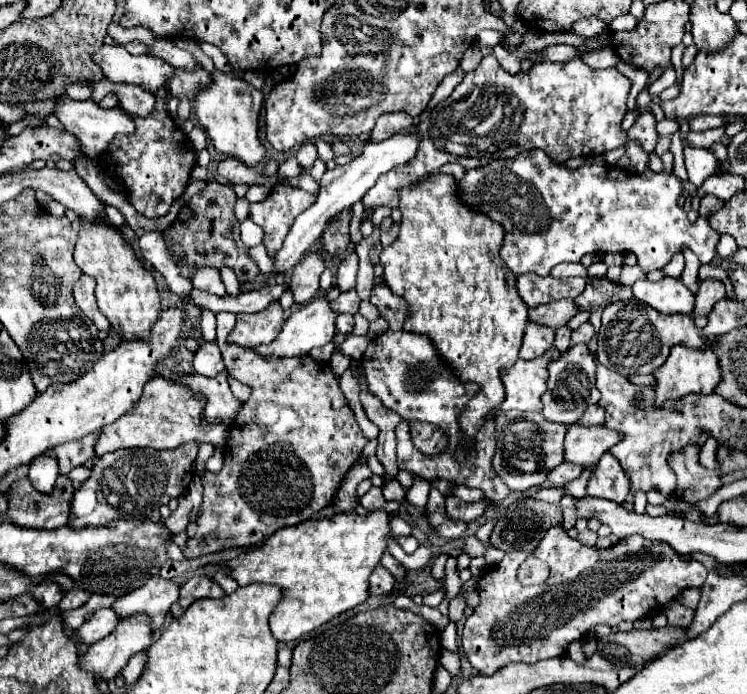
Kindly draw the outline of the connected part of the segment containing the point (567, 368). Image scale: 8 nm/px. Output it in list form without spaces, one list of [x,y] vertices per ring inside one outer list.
[[[579,343],[571,349],[567,349],[557,361],[549,363],[549,381],[547,391],[541,397],[543,401],[543,415],[547,421],[555,423],[577,423],[577,419],[583,415],[583,411],[589,405],[595,405],[599,401],[599,391],[595,387],[595,361],[589,353],[585,343]]]

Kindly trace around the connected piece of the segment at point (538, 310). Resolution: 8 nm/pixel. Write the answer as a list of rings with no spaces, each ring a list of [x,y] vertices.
[[[551,301],[551,305],[539,305],[529,309],[529,321],[537,325],[547,325],[551,329],[559,329],[577,313],[577,305],[573,301]]]

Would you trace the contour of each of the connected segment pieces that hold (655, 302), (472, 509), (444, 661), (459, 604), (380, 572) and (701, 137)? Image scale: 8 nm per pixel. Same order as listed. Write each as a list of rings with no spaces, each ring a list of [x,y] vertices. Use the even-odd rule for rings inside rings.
[[[647,279],[637,281],[633,287],[633,297],[645,305],[651,305],[659,313],[685,313],[691,315],[695,297],[679,279],[661,279],[651,283]]]
[[[447,497],[445,501],[445,517],[451,517],[453,521],[473,523],[477,517],[485,513],[489,507],[489,501],[477,501],[477,503],[465,503],[457,497]]]
[[[445,649],[442,650],[442,656],[440,655],[439,662],[442,664],[447,671],[452,676],[458,676],[460,674],[460,656],[457,653],[453,653],[447,651]]]
[[[457,595],[455,599],[451,599],[451,603],[449,603],[449,621],[453,621],[455,625],[461,623],[463,609],[465,609],[465,599],[461,595]]]
[[[379,565],[373,571],[373,575],[371,575],[369,581],[371,581],[371,587],[369,587],[369,593],[371,595],[385,595],[385,593],[389,593],[395,587],[393,575],[383,565]]]
[[[715,127],[715,129],[709,129],[709,131],[701,131],[701,133],[689,131],[685,135],[685,139],[691,143],[691,147],[709,147],[709,145],[713,145],[717,141],[723,141],[725,145],[731,143],[731,139],[725,135],[723,127]]]

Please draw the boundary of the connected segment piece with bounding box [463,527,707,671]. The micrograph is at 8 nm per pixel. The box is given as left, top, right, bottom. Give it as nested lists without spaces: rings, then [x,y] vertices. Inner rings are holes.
[[[553,527],[547,531],[547,535],[541,539],[541,543],[537,545],[533,553],[527,553],[527,551],[505,553],[505,557],[497,565],[493,565],[479,577],[477,581],[479,605],[475,607],[473,615],[467,617],[465,621],[463,651],[477,671],[497,671],[509,665],[511,661],[535,663],[541,659],[561,657],[567,653],[567,647],[573,641],[585,639],[591,627],[601,625],[601,623],[617,627],[617,623],[621,621],[643,619],[663,609],[683,589],[701,587],[705,579],[707,579],[707,569],[703,563],[693,561],[693,559],[683,559],[677,553],[659,563],[649,559],[649,539],[643,539],[639,535],[621,539],[609,549],[597,549],[597,547],[583,545],[577,539],[571,539],[563,531],[563,527]],[[529,555],[545,561],[551,569],[551,575],[543,585],[523,587],[517,581],[517,567]]]

